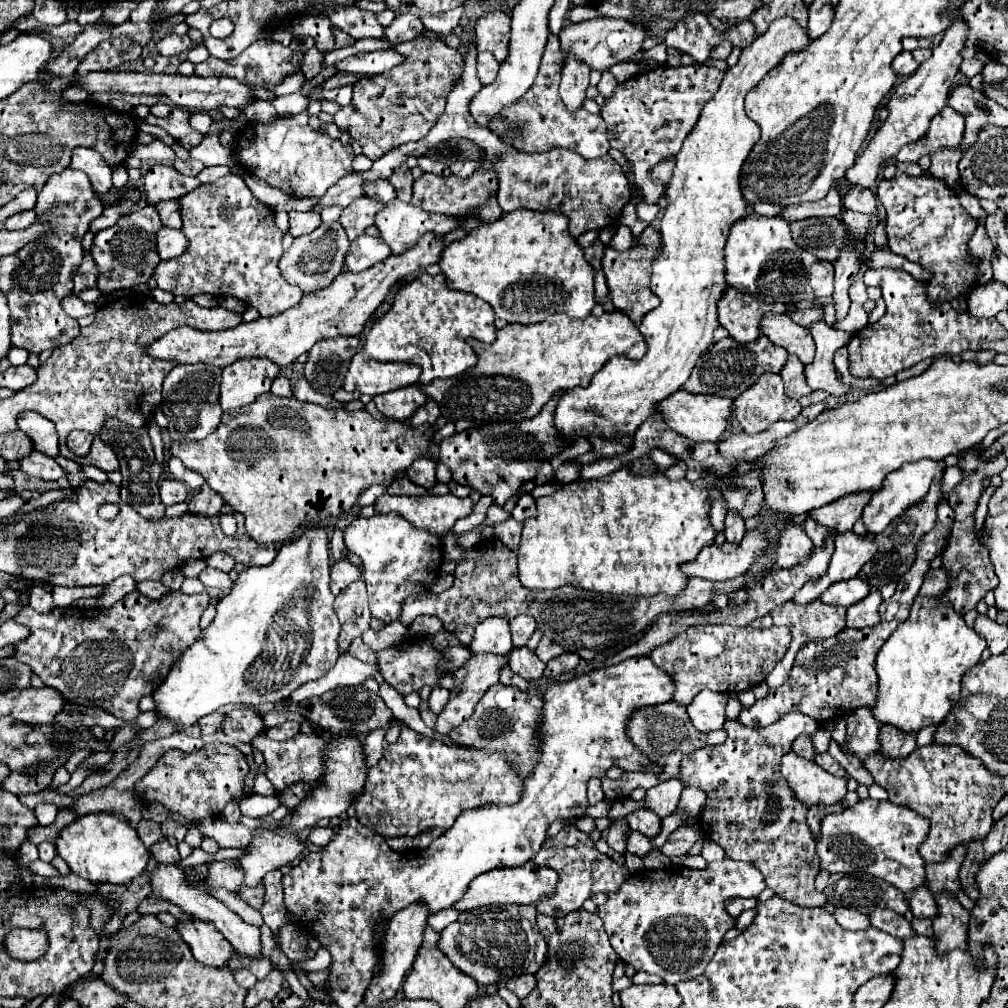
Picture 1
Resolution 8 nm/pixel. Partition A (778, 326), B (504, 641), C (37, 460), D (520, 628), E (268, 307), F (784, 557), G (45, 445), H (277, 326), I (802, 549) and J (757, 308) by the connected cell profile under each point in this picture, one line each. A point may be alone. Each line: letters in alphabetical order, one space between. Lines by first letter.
A
B
C
D
E
F I
G
H
J

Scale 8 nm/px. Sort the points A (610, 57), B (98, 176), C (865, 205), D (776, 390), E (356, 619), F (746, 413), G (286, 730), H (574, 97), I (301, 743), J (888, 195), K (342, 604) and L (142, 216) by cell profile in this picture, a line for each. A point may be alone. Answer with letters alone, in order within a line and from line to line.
A
B
C
D F
E K
G
H
I
J
L

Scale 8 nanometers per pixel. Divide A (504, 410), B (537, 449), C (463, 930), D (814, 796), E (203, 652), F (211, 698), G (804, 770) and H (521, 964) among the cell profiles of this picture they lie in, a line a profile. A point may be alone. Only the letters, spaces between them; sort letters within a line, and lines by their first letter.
A
B
C H
D G
E F

